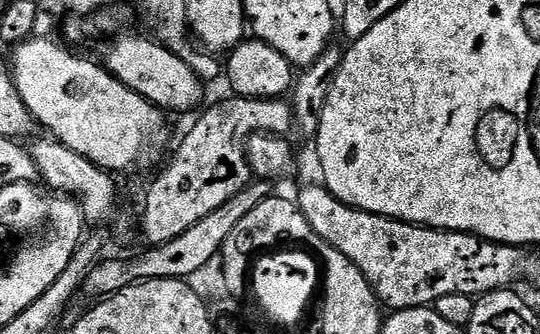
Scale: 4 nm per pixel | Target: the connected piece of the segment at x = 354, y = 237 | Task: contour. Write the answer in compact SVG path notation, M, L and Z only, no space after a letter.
M318 182L311 183L308 187L303 187L299 191L299 199L297 198L297 206L299 212L305 217L305 221L309 221L309 225L313 225L313 233L317 233L317 237L324 239L329 245L333 245L333 249L337 249L341 253L345 253L345 257L349 257L349 261L353 261L353 265L357 265L357 269L361 269L361 273L369 281L369 285L375 291L375 297L380 304L386 305L391 311L404 311L405 309L413 309L414 307L431 307L437 297L449 297L449 293L461 293L462 295L470 295L472 297L482 297L488 295L490 291L500 289L511 289L516 285L519 274L523 271L523 255L524 252L518 247L509 247L497 243L490 243L487 239L481 239L477 235L468 235L465 231L441 231L438 227L421 227L417 223L403 223L400 219L390 219L384 215L374 215L368 211L362 211L356 207L345 205L339 199L334 199L330 191Z

